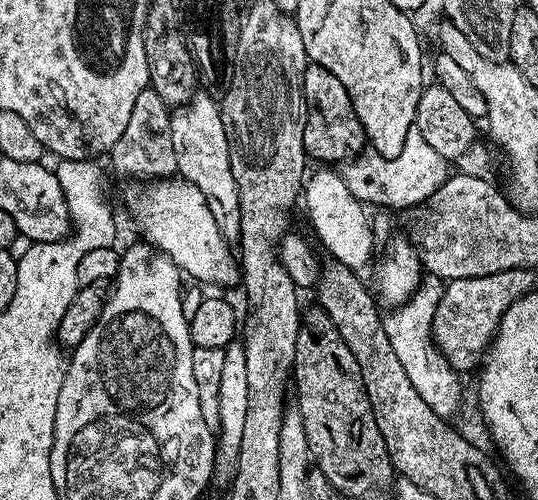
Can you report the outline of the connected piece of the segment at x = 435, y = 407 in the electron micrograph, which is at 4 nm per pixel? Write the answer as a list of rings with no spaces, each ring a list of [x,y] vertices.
[[[425,273],[413,295],[390,311],[392,313],[386,314],[382,325],[392,350],[398,355],[408,374],[408,379],[412,381],[412,386],[416,386],[416,394],[420,394],[420,398],[428,402],[428,406],[437,416],[450,418],[462,400],[462,384],[458,381],[461,379],[459,373],[450,367],[433,342],[436,307],[443,297],[445,285],[445,281],[438,275]]]

